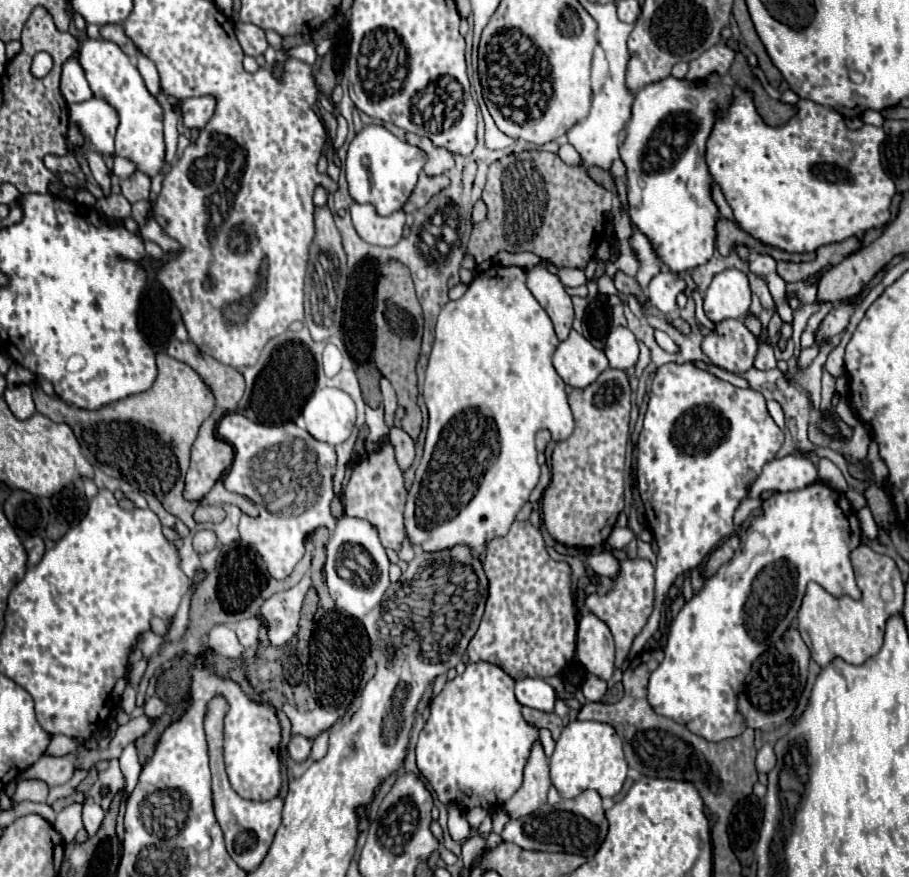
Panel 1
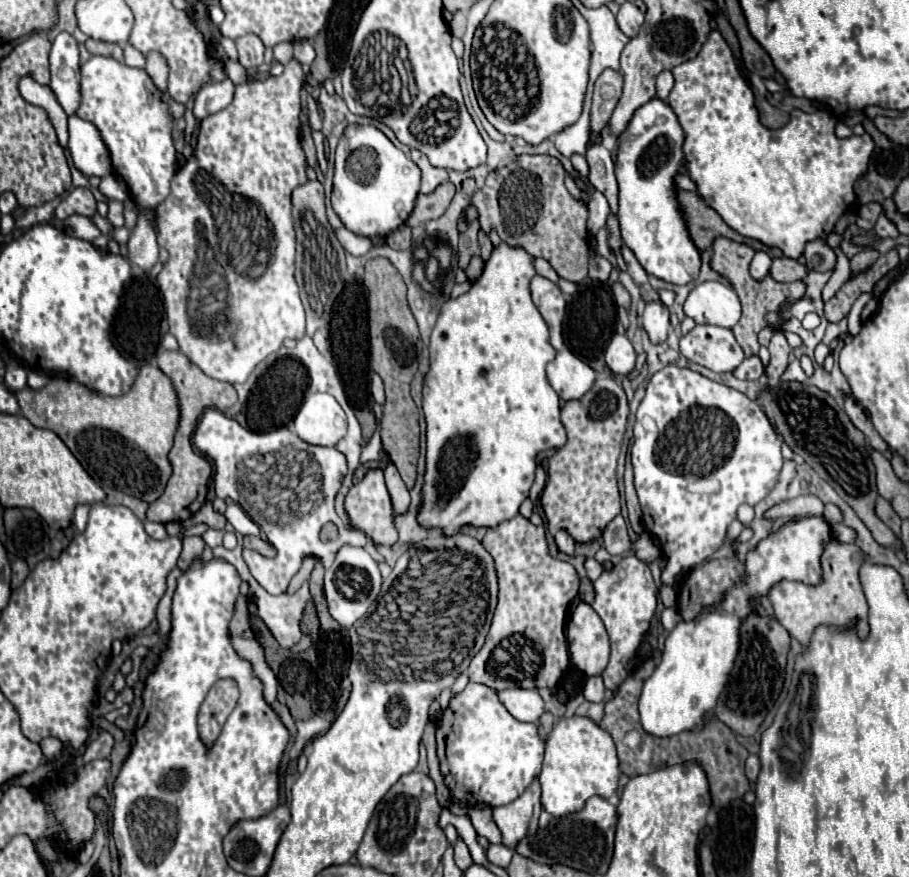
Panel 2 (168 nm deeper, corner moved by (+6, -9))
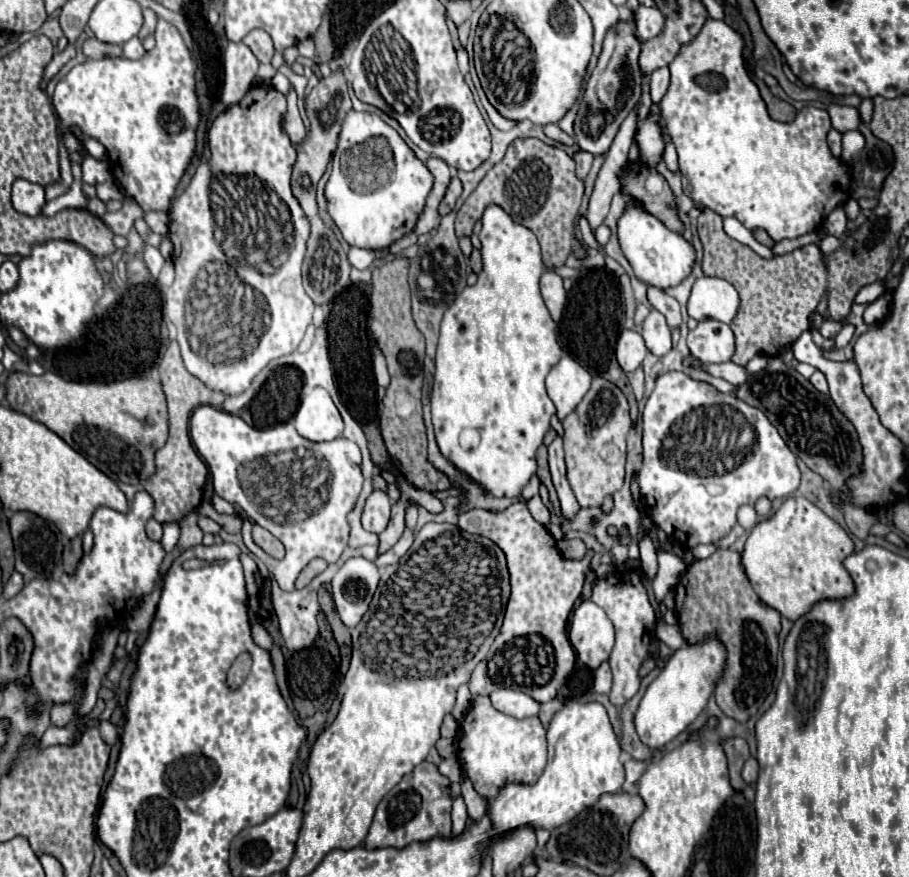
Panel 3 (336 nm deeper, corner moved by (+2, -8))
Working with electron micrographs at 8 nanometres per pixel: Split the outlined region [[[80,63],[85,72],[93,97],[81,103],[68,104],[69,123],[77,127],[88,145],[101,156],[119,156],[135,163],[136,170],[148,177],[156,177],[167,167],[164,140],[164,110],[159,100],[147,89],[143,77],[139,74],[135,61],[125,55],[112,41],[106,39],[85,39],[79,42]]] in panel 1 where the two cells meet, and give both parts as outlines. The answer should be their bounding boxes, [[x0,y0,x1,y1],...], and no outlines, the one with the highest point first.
[[79,39,167,177],[68,97,119,156]]

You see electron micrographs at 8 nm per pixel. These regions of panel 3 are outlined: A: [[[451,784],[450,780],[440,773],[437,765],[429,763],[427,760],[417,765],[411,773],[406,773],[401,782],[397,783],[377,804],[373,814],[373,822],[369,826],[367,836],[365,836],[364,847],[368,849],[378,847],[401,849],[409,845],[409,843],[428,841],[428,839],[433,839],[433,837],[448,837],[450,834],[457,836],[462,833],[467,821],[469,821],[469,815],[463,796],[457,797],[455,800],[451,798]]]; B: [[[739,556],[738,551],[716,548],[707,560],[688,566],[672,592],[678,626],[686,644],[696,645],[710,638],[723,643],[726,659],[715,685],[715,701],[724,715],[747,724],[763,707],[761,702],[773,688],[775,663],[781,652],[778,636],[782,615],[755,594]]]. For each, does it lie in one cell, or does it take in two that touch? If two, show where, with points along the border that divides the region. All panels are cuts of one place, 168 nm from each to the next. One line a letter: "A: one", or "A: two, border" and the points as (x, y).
A: two, border (454, 800), (451, 804), (452, 833)
B: one

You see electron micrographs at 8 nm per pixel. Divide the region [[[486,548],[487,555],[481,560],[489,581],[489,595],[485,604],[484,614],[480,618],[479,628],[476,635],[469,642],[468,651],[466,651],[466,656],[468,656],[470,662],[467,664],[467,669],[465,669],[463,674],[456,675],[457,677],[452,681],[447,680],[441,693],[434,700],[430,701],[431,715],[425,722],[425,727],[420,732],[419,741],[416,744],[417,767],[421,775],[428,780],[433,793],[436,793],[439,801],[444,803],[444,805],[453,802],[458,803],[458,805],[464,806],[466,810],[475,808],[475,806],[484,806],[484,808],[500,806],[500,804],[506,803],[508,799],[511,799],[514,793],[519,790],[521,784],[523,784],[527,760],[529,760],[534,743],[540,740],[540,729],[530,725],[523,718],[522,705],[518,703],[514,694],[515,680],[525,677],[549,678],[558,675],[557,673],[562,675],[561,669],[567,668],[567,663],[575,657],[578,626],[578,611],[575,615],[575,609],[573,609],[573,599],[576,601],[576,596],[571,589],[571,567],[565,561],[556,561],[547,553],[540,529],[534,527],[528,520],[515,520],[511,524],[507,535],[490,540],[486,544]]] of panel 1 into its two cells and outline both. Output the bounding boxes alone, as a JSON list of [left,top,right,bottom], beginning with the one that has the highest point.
[[466,520,578,680],[416,661,540,810]]

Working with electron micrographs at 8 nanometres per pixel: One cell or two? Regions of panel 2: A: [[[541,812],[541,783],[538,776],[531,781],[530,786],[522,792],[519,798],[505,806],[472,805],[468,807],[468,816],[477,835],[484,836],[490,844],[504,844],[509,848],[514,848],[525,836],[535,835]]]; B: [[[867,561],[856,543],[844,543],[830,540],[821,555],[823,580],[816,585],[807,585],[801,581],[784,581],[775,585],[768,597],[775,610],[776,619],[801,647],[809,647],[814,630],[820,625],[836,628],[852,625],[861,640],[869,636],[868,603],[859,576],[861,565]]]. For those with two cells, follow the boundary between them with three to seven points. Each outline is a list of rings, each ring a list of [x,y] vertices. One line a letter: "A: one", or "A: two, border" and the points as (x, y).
A: two, border (492, 807), (491, 819), (500, 832), (504, 843)
B: one

